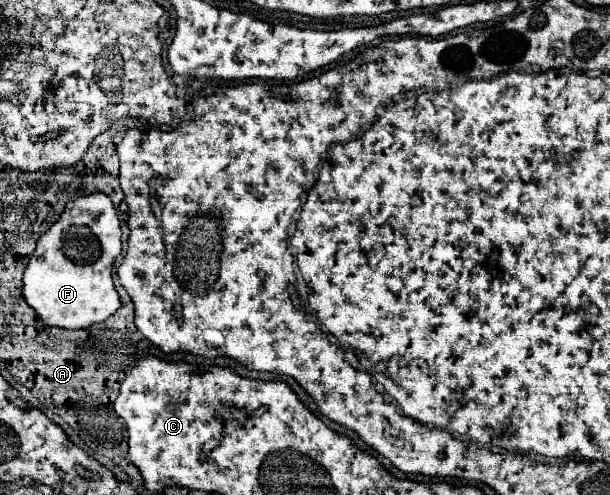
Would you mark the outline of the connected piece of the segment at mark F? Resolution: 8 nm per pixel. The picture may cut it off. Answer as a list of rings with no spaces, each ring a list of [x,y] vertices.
[[[91,193],[67,203],[59,221],[37,241],[37,249],[25,267],[23,297],[35,311],[37,319],[49,327],[63,329],[89,329],[93,323],[109,319],[119,307],[119,295],[115,291],[111,269],[121,253],[121,221],[105,193]]]

